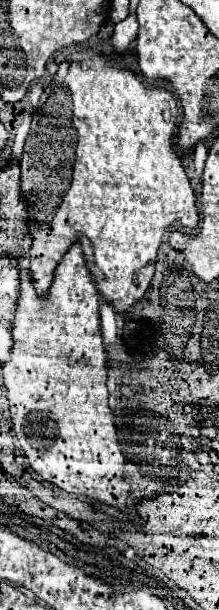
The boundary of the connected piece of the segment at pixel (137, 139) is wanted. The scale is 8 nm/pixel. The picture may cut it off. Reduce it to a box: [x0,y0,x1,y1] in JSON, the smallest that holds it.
[21,56,199,314]

